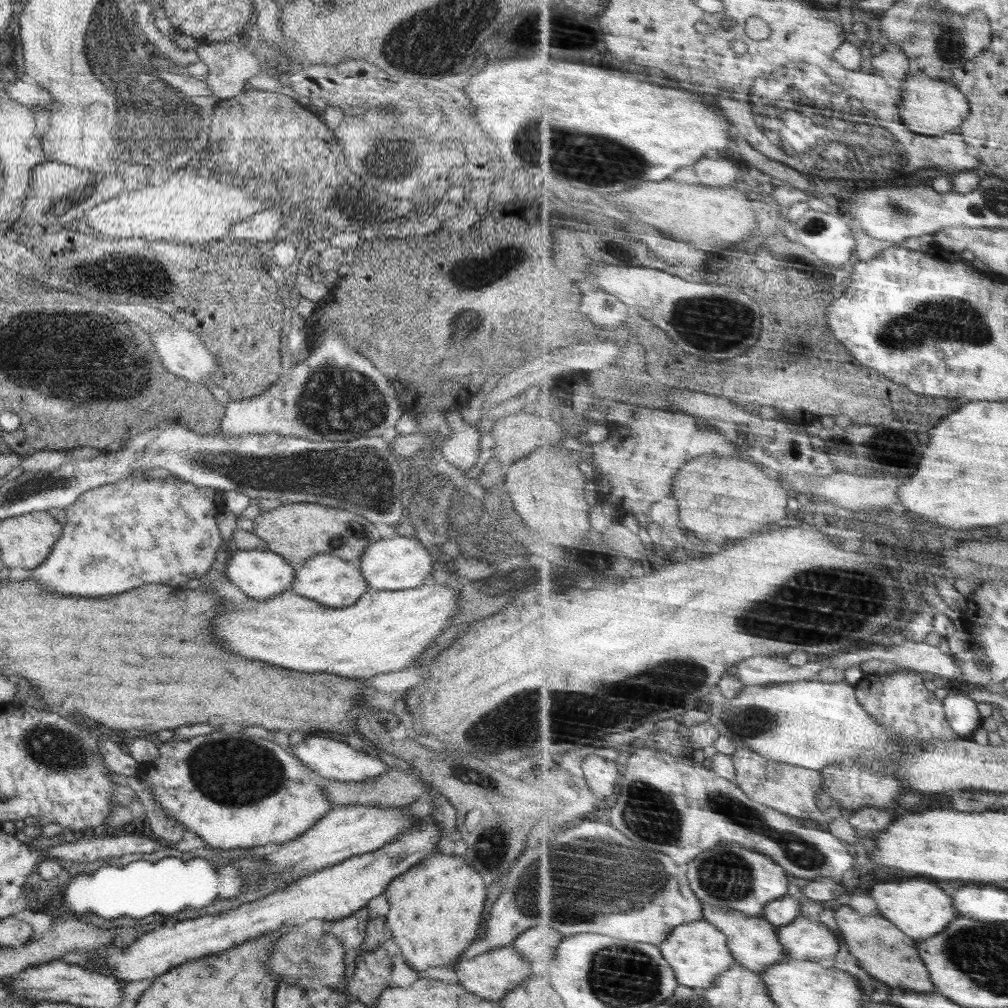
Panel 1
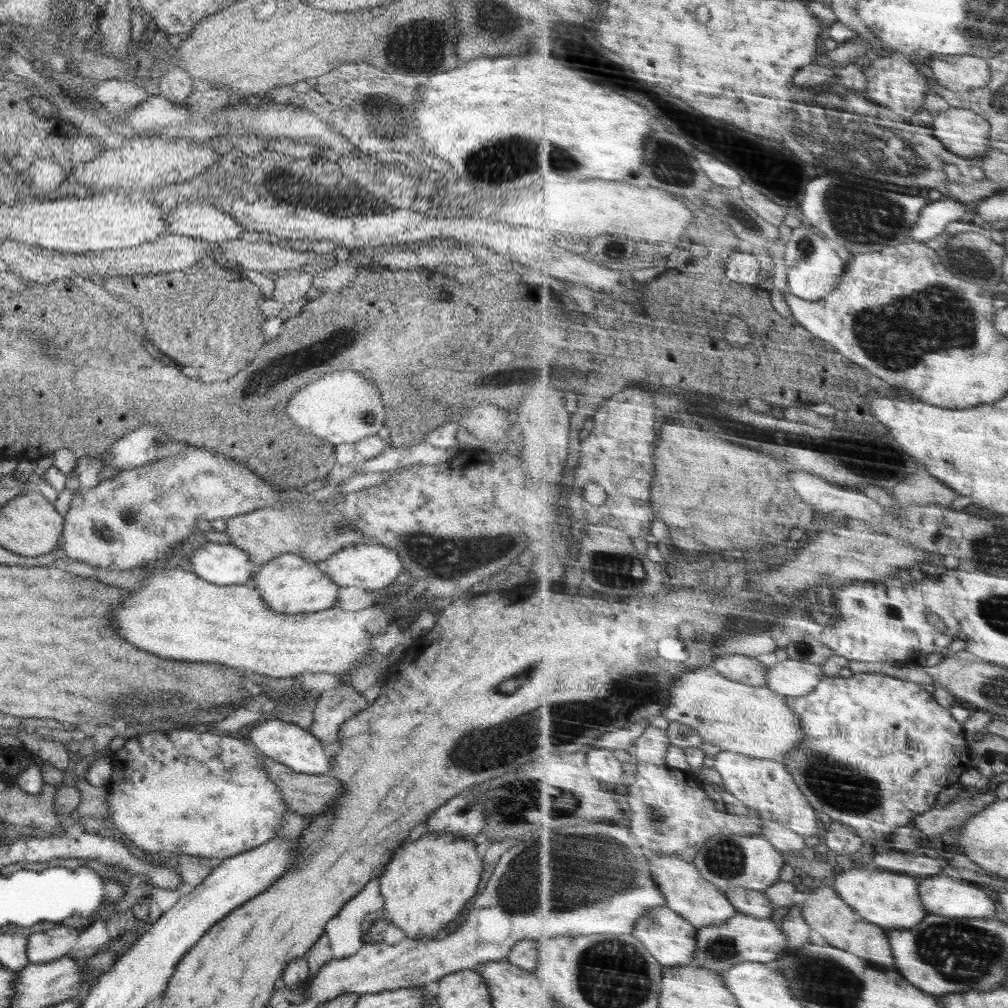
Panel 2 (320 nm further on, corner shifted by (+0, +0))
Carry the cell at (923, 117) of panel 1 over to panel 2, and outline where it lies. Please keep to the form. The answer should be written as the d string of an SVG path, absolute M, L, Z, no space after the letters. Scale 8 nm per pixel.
M968 106L966 108L952 108L950 111L944 111L937 115L932 131L948 149L966 158L981 158L992 150L990 148L990 134L993 132L993 125Z

